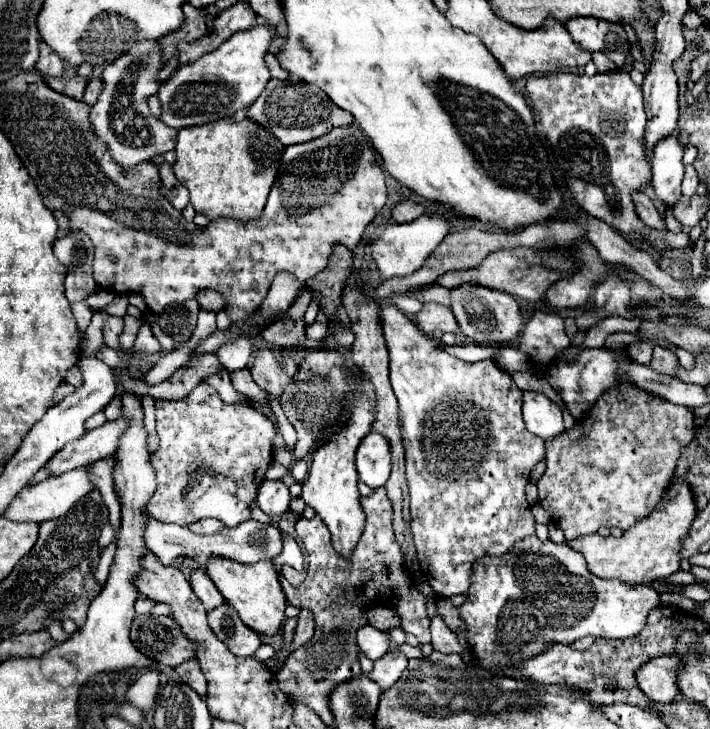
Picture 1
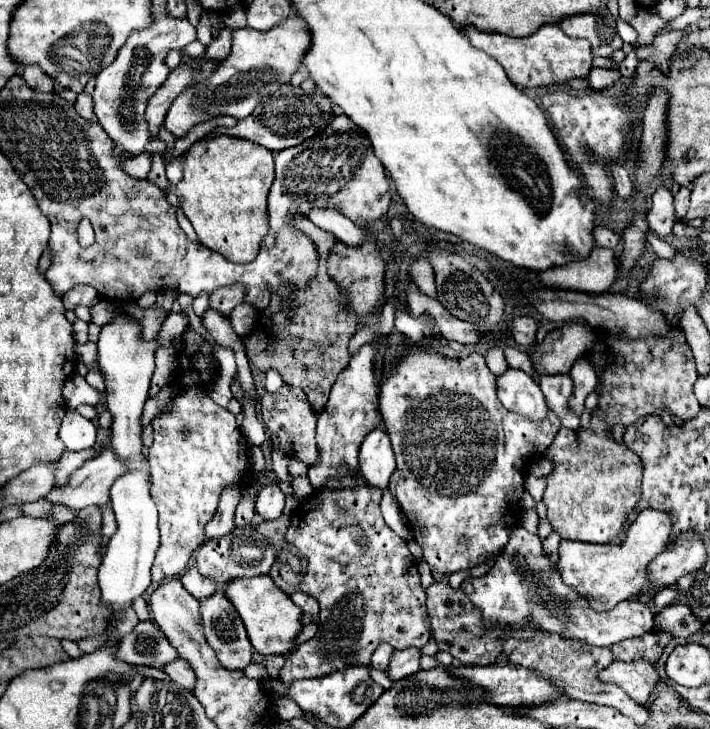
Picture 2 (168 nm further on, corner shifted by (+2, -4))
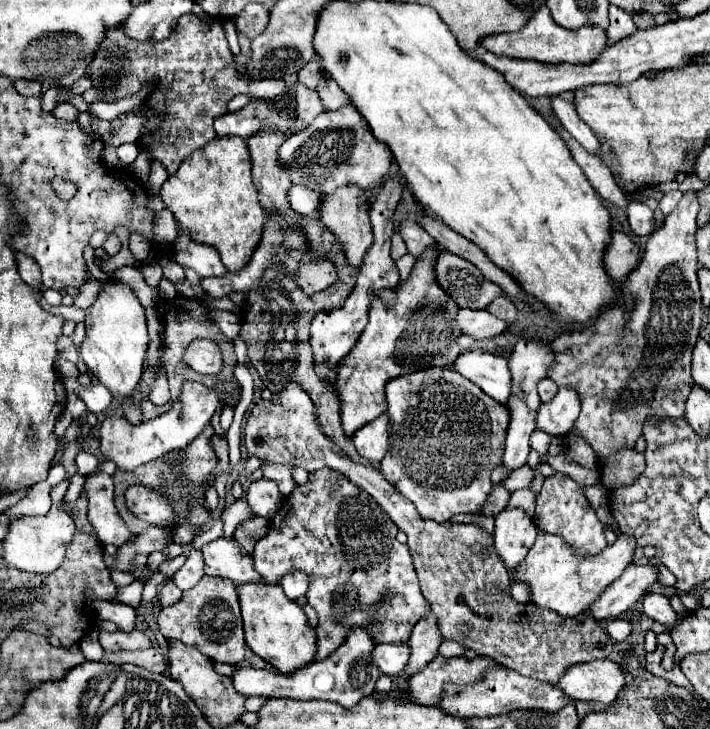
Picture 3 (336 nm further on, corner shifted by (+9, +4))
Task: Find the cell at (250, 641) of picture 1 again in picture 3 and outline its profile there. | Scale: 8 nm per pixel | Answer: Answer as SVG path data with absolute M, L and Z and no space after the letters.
M203 576L195 588L183 592L177 604L161 608L157 620L159 620L159 630L167 640L179 640L187 646L195 646L203 656L211 658L213 662L239 666L245 658L239 596L231 580Z

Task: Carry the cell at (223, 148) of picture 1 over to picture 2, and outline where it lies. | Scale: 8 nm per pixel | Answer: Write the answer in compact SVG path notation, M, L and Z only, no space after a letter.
M214 136L210 140L198 140L182 156L184 176L176 184L176 196L180 200L182 212L192 222L200 242L214 252L220 252L234 262L250 262L260 250L260 242L268 232L266 198L274 182L274 156L268 148L262 148L250 140L236 136Z

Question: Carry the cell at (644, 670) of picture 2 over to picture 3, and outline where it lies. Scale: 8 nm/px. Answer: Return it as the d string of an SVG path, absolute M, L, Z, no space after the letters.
M593 660L569 666L555 688L561 688L573 700L611 704L623 684L625 676L619 664L611 660Z

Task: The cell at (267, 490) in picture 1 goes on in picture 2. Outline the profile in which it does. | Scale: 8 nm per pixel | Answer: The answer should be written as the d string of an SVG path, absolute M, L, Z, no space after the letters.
M266 484L256 496L256 512L262 520L276 520L284 510L284 492L278 484Z

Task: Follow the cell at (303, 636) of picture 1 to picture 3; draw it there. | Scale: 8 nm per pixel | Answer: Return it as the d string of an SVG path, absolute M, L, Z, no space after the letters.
M293 570L293 572L285 574L283 580L279 582L279 586L285 590L287 598L291 598L291 600L297 600L297 598L305 596L307 584L309 584L309 580L301 570Z

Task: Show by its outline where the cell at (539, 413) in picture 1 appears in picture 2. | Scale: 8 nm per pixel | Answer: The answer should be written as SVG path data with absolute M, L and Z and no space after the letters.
M508 368L502 376L498 376L496 386L498 398L508 410L528 418L534 424L542 424L544 420L548 420L550 408L546 404L546 398L538 382L526 372Z

